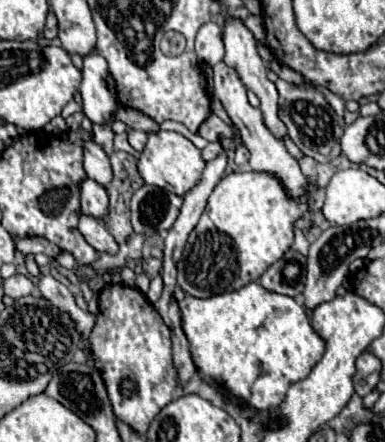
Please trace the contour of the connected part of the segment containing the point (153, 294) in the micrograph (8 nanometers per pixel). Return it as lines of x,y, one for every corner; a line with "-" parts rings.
158,274
156,278
150,281
149,289
146,294
150,303
154,304
159,300
162,294
162,286
164,286
164,284
162,284
162,274

